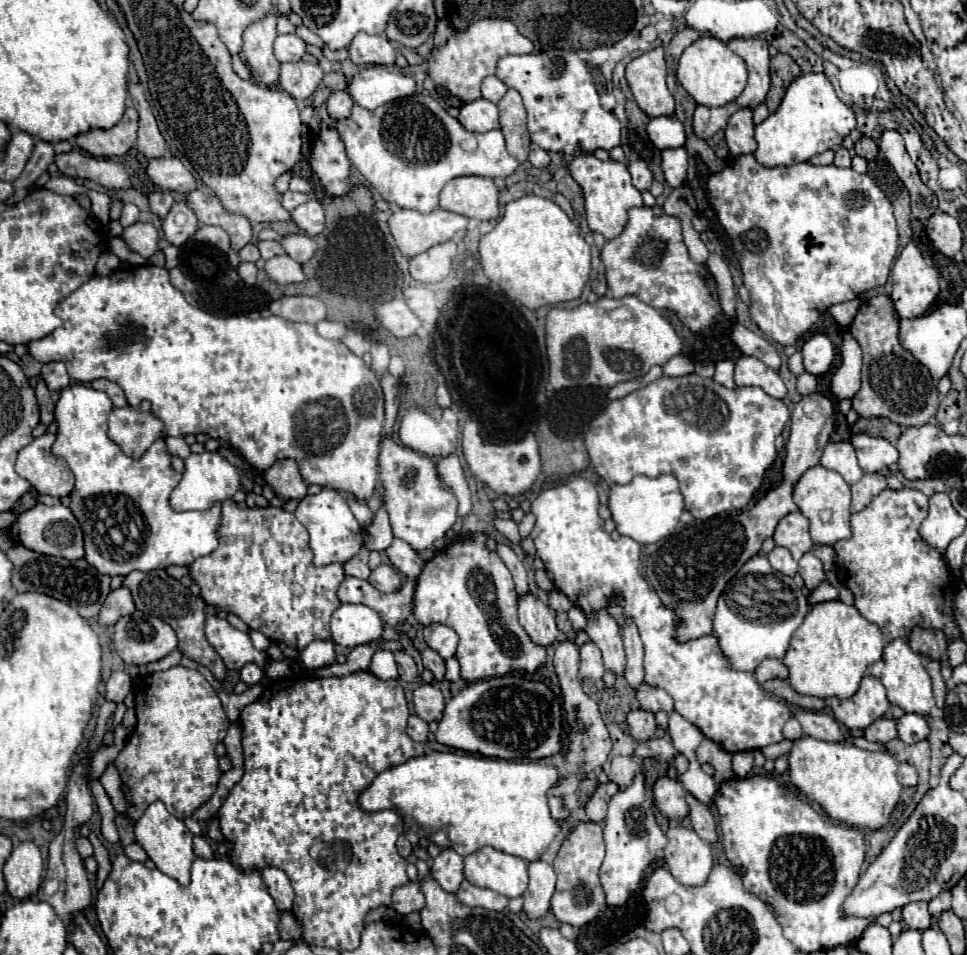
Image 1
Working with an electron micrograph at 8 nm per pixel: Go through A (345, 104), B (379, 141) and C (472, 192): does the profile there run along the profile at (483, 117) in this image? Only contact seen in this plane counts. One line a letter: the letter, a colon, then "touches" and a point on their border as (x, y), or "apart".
A: apart
B: touches (473, 131)
C: apart

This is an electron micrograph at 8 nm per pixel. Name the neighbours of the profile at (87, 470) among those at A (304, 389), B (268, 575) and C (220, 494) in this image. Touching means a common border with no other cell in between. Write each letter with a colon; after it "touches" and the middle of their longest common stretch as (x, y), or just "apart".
A: touches (81, 382)
B: touches (216, 539)
C: touches (186, 510)

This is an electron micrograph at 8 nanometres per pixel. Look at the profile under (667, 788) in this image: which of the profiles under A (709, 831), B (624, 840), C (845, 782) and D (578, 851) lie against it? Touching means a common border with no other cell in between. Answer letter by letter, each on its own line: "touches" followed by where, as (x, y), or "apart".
A: touches (688, 804)
B: touches (654, 799)
C: apart
D: apart

